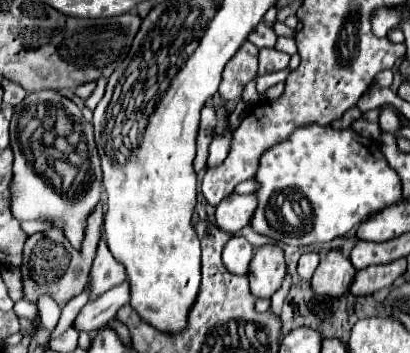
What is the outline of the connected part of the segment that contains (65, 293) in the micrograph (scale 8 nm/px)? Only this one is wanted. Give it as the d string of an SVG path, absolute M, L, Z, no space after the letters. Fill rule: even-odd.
M103 201L95 207L95 211L87 219L87 235L83 241L81 251L73 249L71 243L65 239L65 235L59 229L49 229L43 233L35 233L25 243L23 263L21 263L21 283L23 283L23 299L37 305L37 301L45 295L53 297L59 305L65 305L75 295L79 295L87 285L87 273L91 269L91 261L95 257L97 241L99 241L99 227L103 223ZM59 249L65 249L65 253L59 253ZM69 255L69 265L67 265Z

